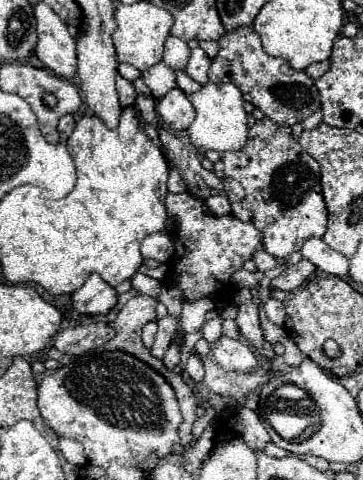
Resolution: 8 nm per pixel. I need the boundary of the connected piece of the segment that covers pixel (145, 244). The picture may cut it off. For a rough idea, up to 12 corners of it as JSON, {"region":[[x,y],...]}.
{"region":[[165,232],[149,234],[141,242],[145,260],[167,260],[173,242]]}

